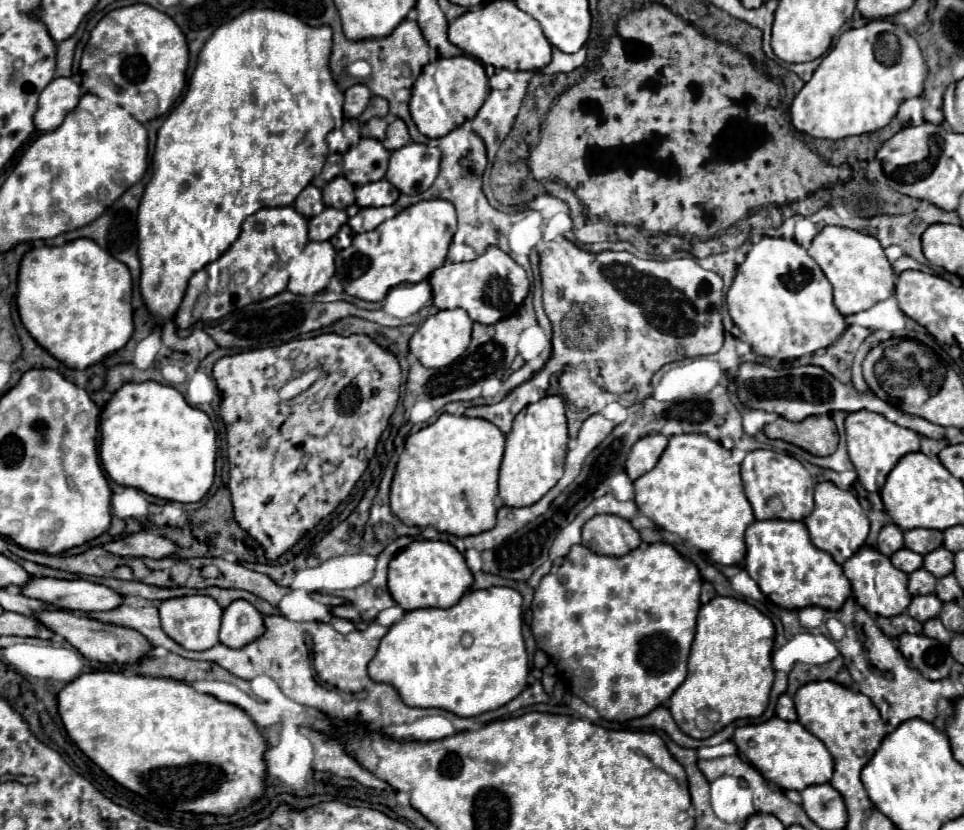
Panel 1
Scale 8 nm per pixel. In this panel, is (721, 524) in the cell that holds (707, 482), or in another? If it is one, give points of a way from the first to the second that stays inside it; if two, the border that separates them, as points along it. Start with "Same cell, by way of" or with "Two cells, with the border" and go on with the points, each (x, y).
Same cell, by way of (718, 498), (733, 507)

